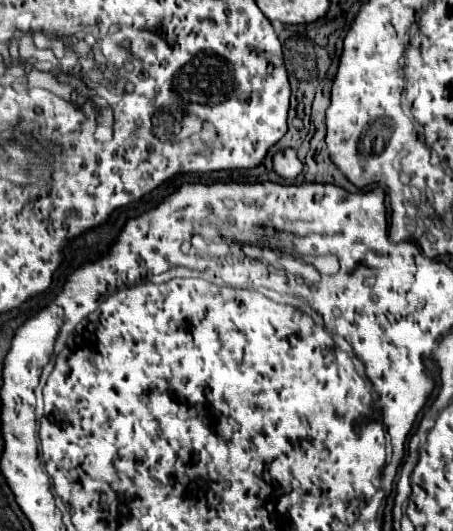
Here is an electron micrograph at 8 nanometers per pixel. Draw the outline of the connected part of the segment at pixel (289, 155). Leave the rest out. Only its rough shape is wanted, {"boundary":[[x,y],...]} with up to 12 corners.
{"boundary":[[294,149],[278,151],[272,157],[274,171],[294,179],[302,163]]}

